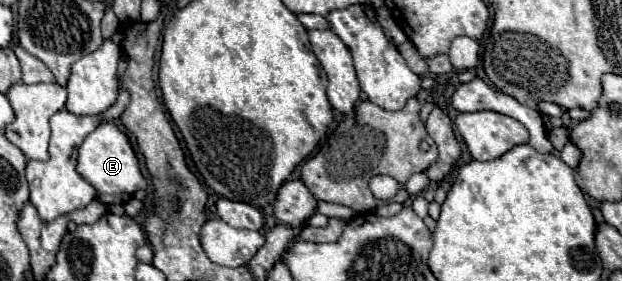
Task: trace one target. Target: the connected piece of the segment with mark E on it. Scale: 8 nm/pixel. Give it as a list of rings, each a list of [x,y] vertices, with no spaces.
[[[111,121],[99,123],[97,129],[85,137],[85,141],[79,147],[77,171],[95,187],[97,201],[105,205],[109,203],[123,205],[133,197],[135,191],[149,187],[149,179],[141,171],[141,163],[129,137]]]

